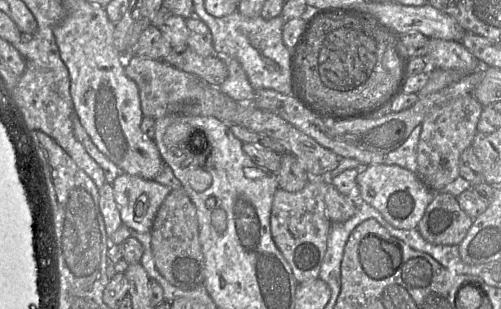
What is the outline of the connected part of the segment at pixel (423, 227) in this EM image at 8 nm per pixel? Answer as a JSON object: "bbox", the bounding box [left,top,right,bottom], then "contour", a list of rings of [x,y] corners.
{"bbox":[417,192,473,245],"contour":[[[436,192],[417,229],[422,237],[437,245],[459,245],[473,220],[450,193]]]}

